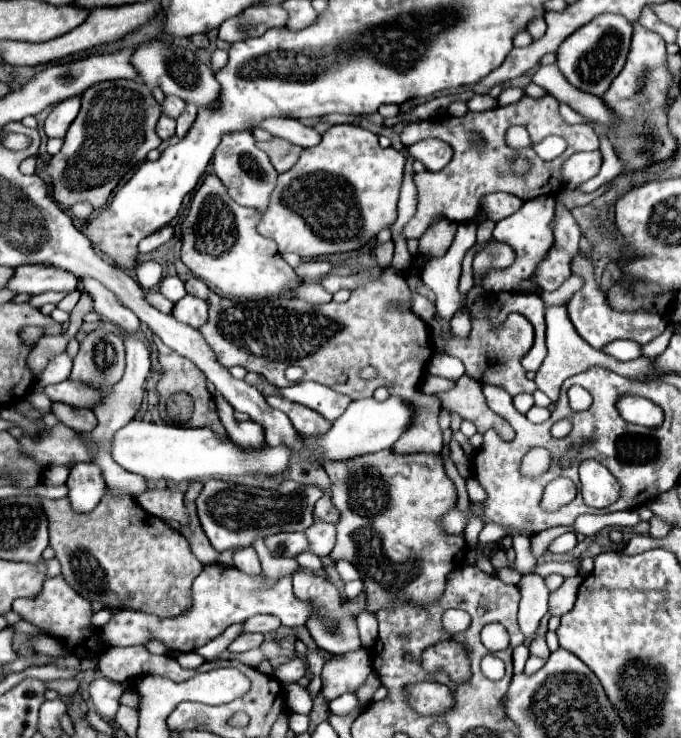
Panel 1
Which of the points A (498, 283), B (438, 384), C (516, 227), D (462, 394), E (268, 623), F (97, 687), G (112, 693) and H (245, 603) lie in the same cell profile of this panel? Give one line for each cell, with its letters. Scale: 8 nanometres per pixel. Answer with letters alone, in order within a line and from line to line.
A C
B
D
E
F G
H

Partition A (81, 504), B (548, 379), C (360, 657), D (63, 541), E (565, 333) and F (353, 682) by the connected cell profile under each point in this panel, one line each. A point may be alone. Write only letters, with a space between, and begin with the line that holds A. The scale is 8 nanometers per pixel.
A
B E
C F
D

